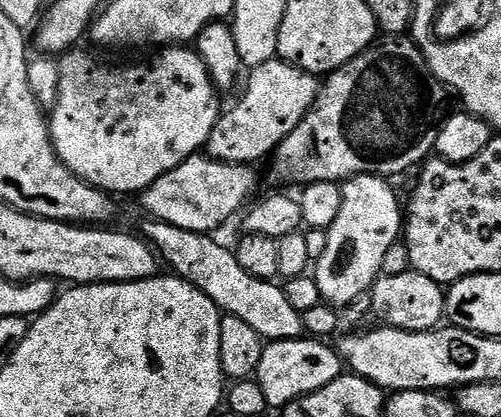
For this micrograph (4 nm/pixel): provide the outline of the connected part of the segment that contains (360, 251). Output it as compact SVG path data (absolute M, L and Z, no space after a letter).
M357 174L341 186L343 208L339 208L339 216L335 216L335 224L327 232L329 239L323 256L315 262L321 297L334 308L349 306L372 291L381 274L387 248L402 237L403 206L397 203L396 192L385 182L388 181L379 174Z

